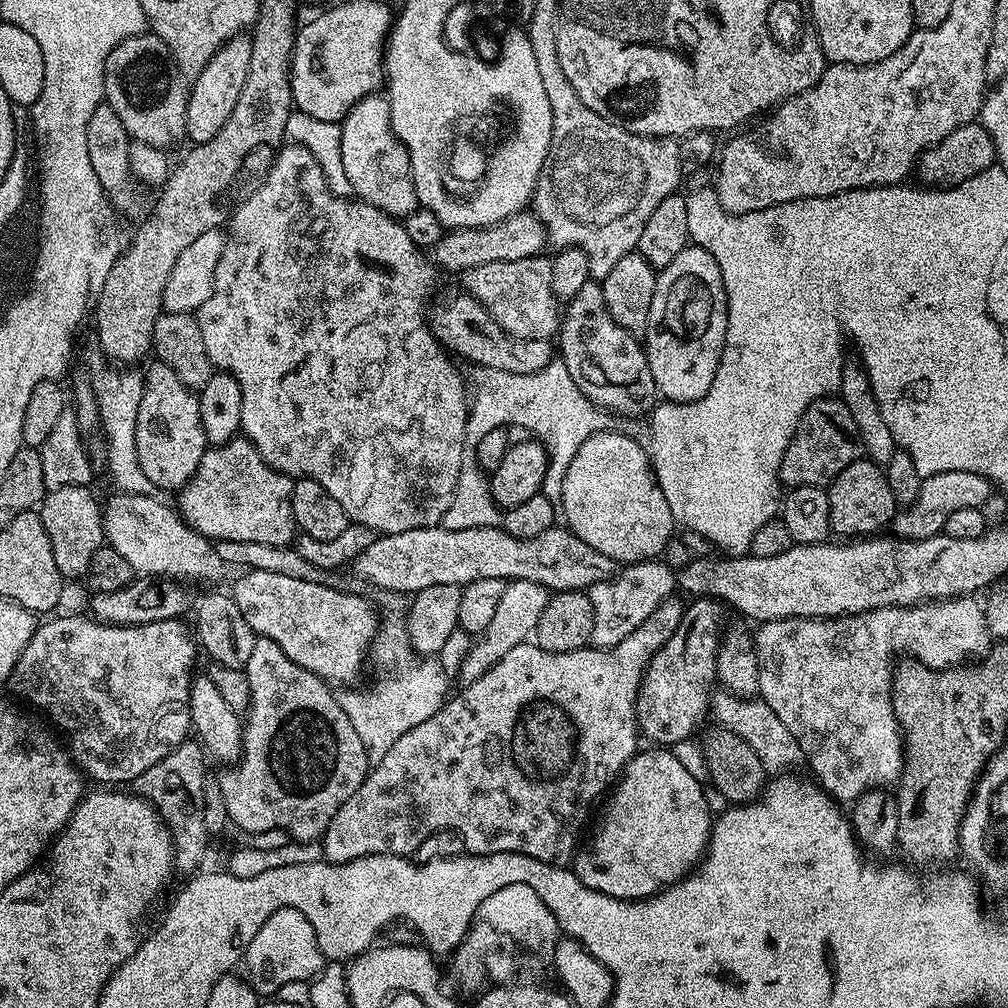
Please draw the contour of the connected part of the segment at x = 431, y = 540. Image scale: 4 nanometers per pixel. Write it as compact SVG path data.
M441 524L399 531L398 534L380 534L352 563L355 574L386 590L415 594L427 586L454 585L464 587L480 578L498 578L505 582L514 580L534 582L550 592L583 591L598 582L608 581L619 571L619 563L578 539L570 529L554 526L535 538L518 539L501 527L482 527L452 531Z

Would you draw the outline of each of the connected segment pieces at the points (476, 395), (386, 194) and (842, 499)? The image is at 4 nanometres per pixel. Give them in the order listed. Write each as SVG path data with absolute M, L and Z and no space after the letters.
M554 358L546 370L538 370L538 374L506 374L506 370L493 368L480 368L478 374L476 392L474 388L470 396L466 436L476 440L476 436L483 437L490 434L490 430L512 424L529 428L532 431L529 433L534 434L548 451L548 469L544 479L546 494L553 502L559 501L571 460L591 435L609 427L609 413L590 402L590 398L574 386L574 378L570 378L566 362L559 358Z
M384 94L364 96L339 121L340 149L342 150L342 170L346 170L347 187L353 188L355 195L365 204L382 210L393 218L403 218L412 213L418 206L416 183L412 177L412 167L408 151L402 146L400 139L394 134L390 114L392 107L388 104L388 97Z
M861 458L850 462L842 474L833 478L826 488L830 502L832 532L840 538L868 538L880 534L891 525L898 511L894 494L890 494L887 471L873 460Z

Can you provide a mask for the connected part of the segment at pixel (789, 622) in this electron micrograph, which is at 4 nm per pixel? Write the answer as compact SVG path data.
M975 595L954 596L951 600L913 604L911 608L876 608L853 616L835 616L833 620L807 620L801 616L766 620L757 627L760 629L755 629L760 667L759 699L770 706L782 726L794 734L801 757L812 767L815 783L833 800L855 802L866 792L884 790L889 787L887 784L895 785L899 781L906 767L906 757L904 738L892 705L894 661L901 655L899 652L904 651L928 668L954 668L968 662L964 660L975 661L976 652L987 653L990 647L987 618L981 601L976 599Z

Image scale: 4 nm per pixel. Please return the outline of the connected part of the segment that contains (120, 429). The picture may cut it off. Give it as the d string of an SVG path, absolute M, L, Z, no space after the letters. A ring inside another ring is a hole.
M136 370L104 371L99 376L92 376L91 382L96 389L96 401L100 403L100 428L104 432L104 440L108 443L108 472L117 484L120 492L129 492L139 496L151 496L154 489L150 478L138 466L138 450L134 446L134 426L138 418L138 405L142 402L142 390L136 384L144 384L144 377Z

